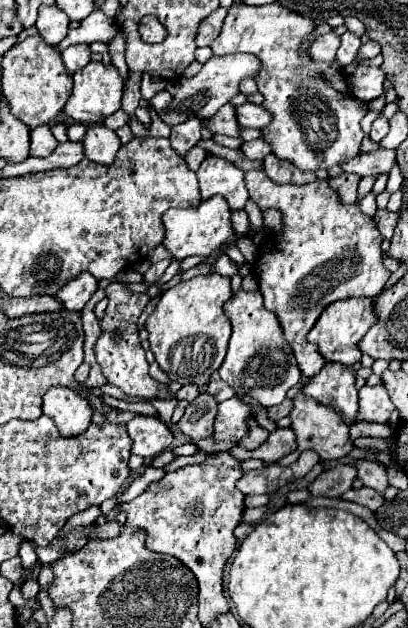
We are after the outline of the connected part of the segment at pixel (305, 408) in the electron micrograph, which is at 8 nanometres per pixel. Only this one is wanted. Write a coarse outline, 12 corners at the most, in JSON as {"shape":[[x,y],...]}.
{"shape":[[296,396],[290,412],[297,449],[340,460],[354,448],[342,414]]}

